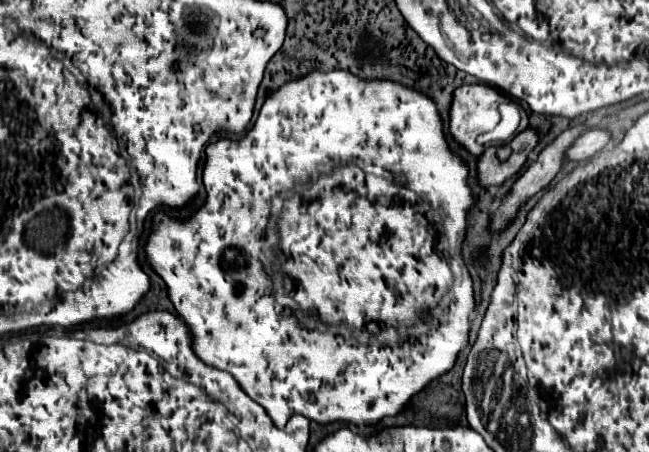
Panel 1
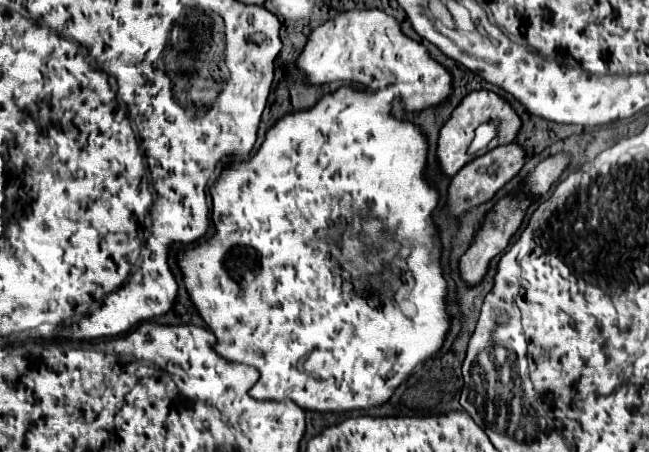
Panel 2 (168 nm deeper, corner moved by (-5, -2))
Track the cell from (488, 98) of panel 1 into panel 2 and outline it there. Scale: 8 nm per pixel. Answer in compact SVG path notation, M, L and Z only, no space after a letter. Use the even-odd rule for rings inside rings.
M474 90L470 92L468 96L462 98L462 102L454 108L450 120L444 124L444 128L440 130L440 138L438 138L438 162L442 166L442 172L446 176L454 176L466 162L470 162L470 156L468 156L468 146L470 142L474 140L474 130L480 126L480 124L486 124L494 118L500 118L502 120L502 128L500 128L500 136L498 136L498 144L510 144L514 142L514 138L518 136L520 132L520 126L522 126L522 120L520 116L514 112L514 108L510 106L510 102L502 96L498 96L496 92L488 92L488 90Z

